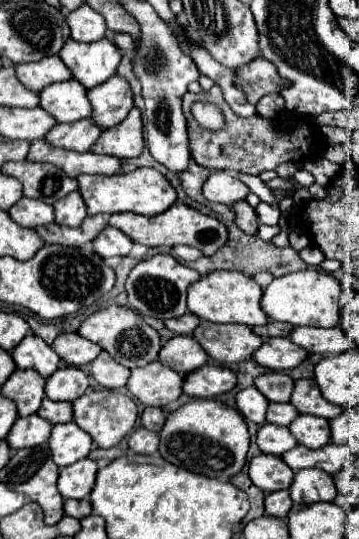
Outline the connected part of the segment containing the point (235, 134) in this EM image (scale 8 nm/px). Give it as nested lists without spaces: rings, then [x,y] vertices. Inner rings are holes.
[[[213,85],[211,91],[201,91],[199,95],[185,93],[183,97],[183,113],[187,117],[187,131],[189,131],[189,147],[191,147],[191,157],[195,163],[209,167],[209,169],[233,169],[239,173],[249,173],[249,175],[259,175],[263,171],[273,171],[281,163],[303,163],[307,159],[313,159],[315,155],[323,155],[327,147],[327,139],[315,127],[315,123],[301,119],[297,115],[277,115],[275,119],[267,119],[263,115],[251,115],[251,117],[239,117],[235,115],[227,101],[223,99],[223,91],[219,85]],[[197,99],[211,101],[219,105],[227,117],[227,127],[215,133],[209,133],[201,129],[193,115],[191,115],[191,103]]]

